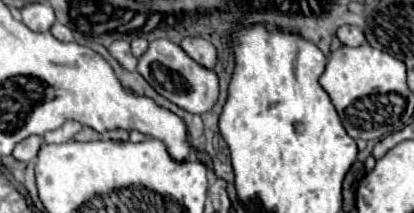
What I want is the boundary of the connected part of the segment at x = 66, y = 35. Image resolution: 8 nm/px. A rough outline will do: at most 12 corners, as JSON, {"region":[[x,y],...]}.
{"region":[[55,22],[49,32],[61,42],[71,42],[73,32],[61,22]]}

